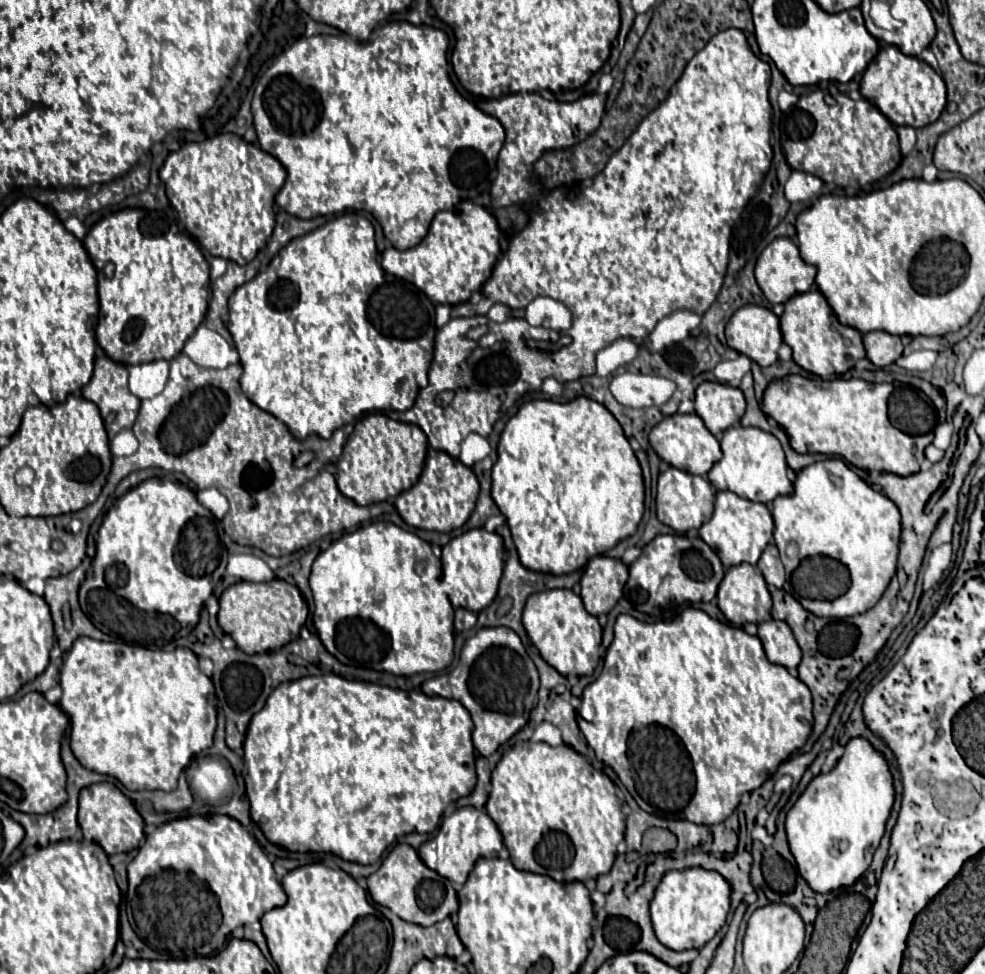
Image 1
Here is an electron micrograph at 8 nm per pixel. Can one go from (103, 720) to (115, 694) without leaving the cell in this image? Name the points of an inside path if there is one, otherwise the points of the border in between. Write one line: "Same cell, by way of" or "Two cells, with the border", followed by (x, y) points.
Same cell, by way of (108, 727)

